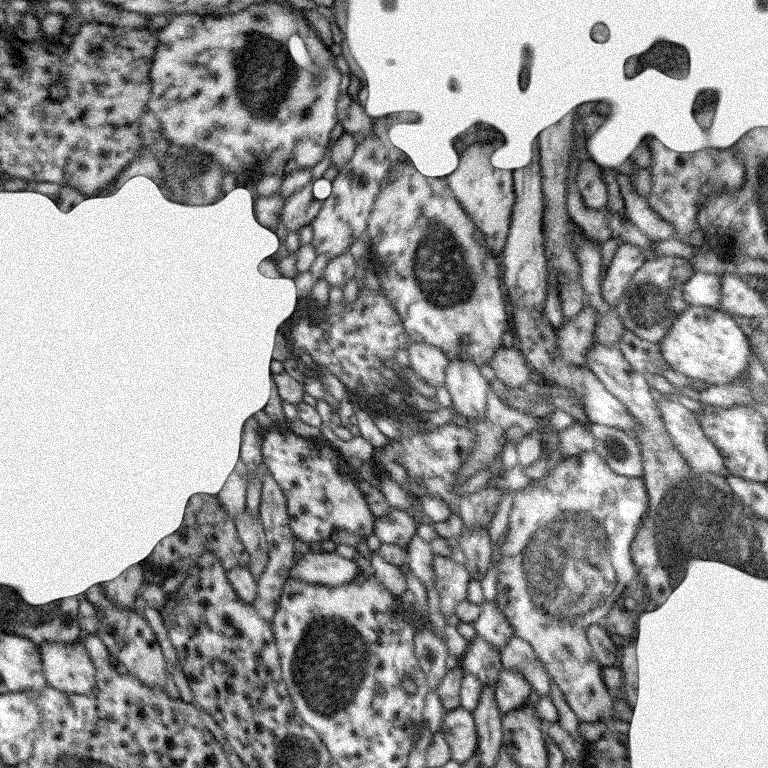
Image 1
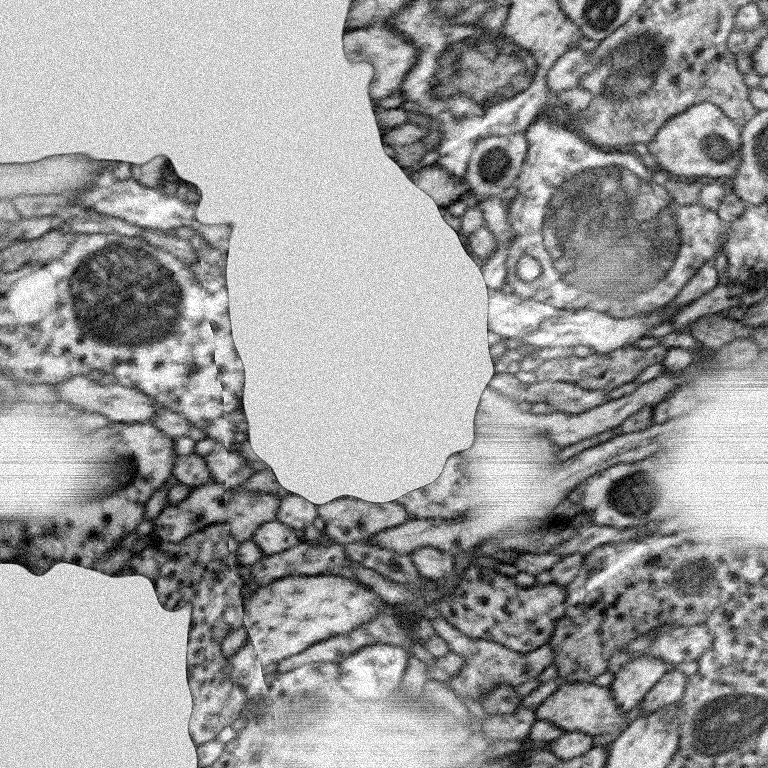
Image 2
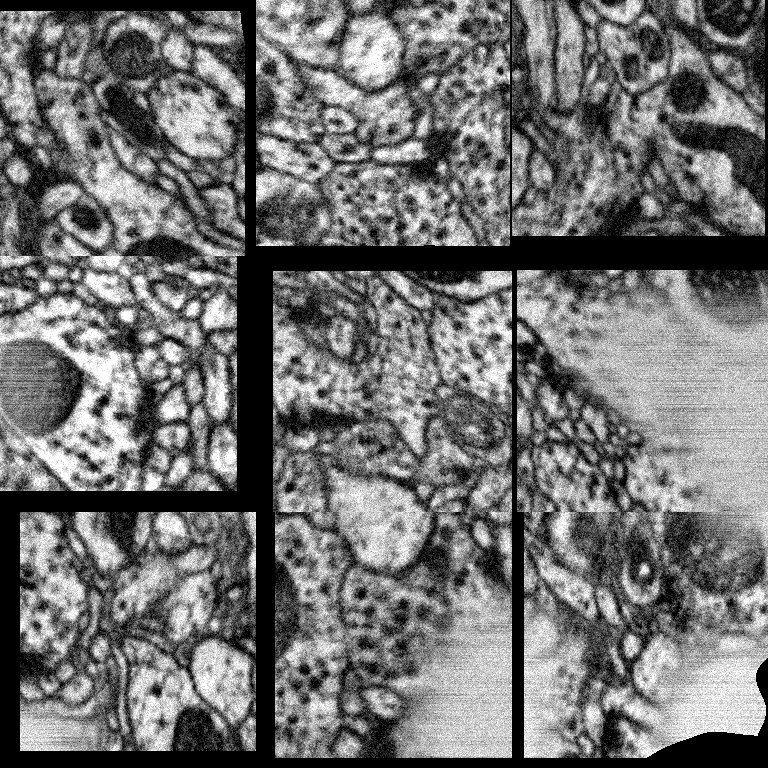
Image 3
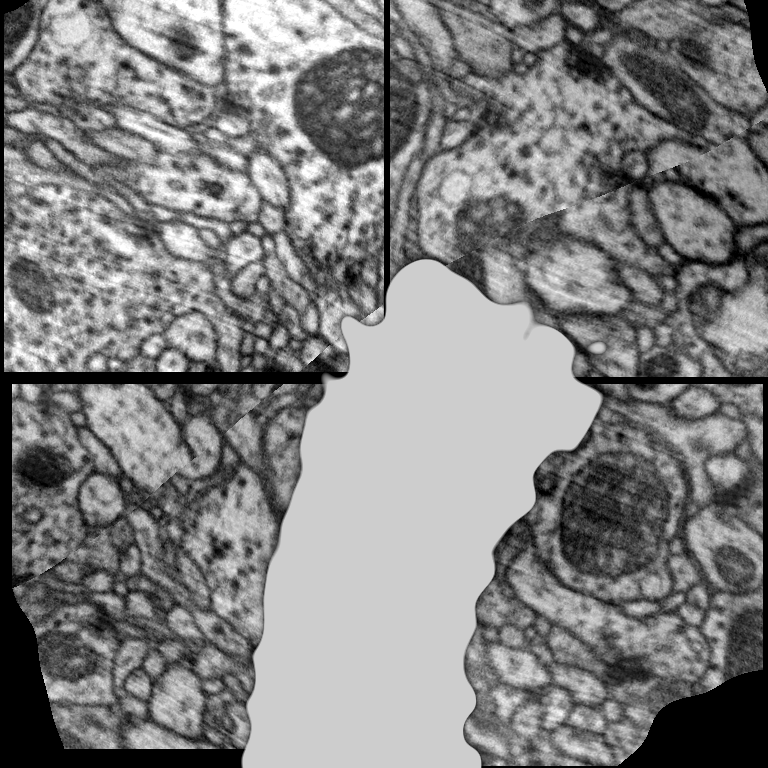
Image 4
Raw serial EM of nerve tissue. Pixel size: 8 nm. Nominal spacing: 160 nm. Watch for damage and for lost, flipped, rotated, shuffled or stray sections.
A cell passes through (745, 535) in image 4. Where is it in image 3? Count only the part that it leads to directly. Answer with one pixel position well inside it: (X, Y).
(654, 673)

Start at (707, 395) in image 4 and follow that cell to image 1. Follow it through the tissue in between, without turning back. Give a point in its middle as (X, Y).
(566, 559)

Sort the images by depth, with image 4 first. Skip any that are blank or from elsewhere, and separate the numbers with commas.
4, 2, 1, 3

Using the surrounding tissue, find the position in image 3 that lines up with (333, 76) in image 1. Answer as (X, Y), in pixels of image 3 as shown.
(75, 593)

